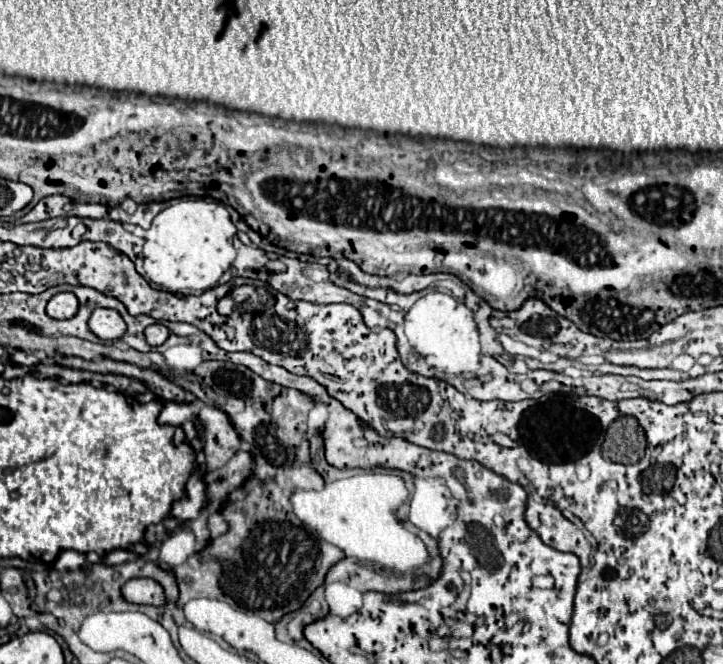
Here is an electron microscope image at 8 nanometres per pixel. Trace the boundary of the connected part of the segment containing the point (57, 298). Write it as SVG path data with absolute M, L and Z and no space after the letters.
M59 292L55 294L49 304L47 304L47 314L51 318L71 318L79 308L79 302L77 302L77 296L73 292Z

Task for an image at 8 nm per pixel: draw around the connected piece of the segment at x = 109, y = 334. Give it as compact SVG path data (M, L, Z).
M95 308L89 318L89 330L101 340L117 340L125 334L125 322L119 312L109 308Z

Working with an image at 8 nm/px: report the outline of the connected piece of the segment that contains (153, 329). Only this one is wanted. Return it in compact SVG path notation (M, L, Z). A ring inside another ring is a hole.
M153 324L145 330L145 340L149 346L161 346L169 336L169 330L163 324Z

